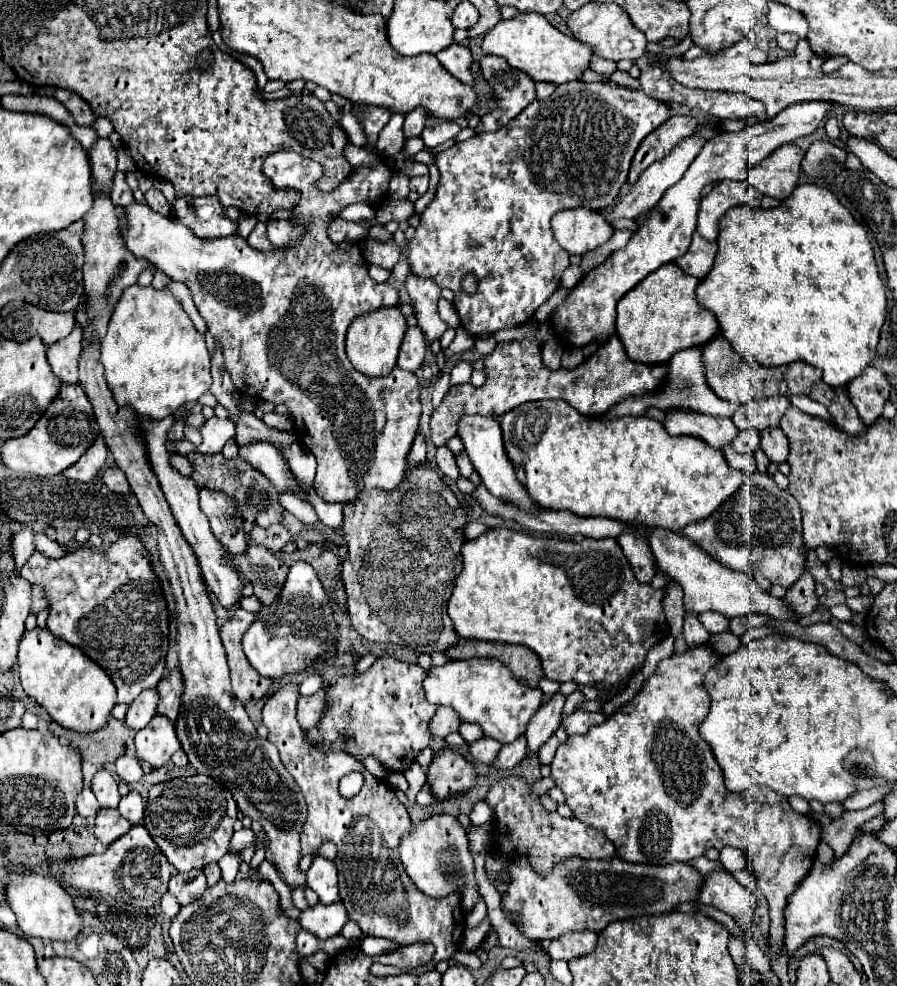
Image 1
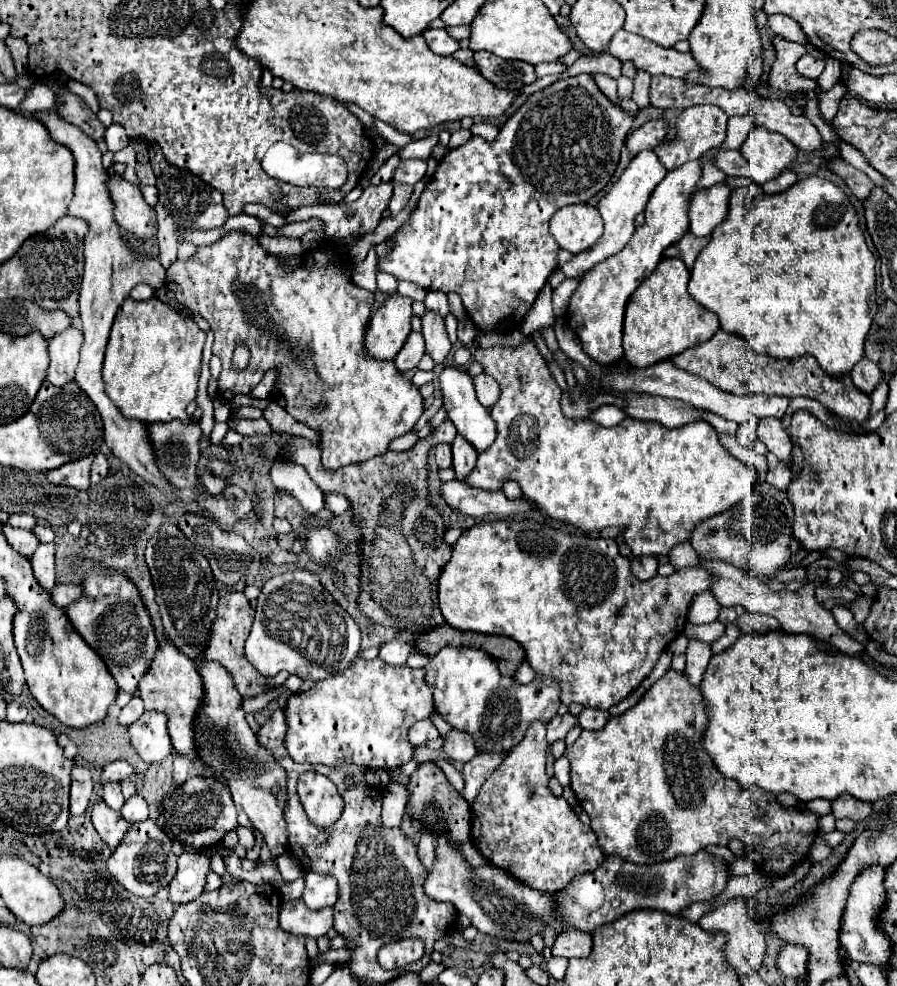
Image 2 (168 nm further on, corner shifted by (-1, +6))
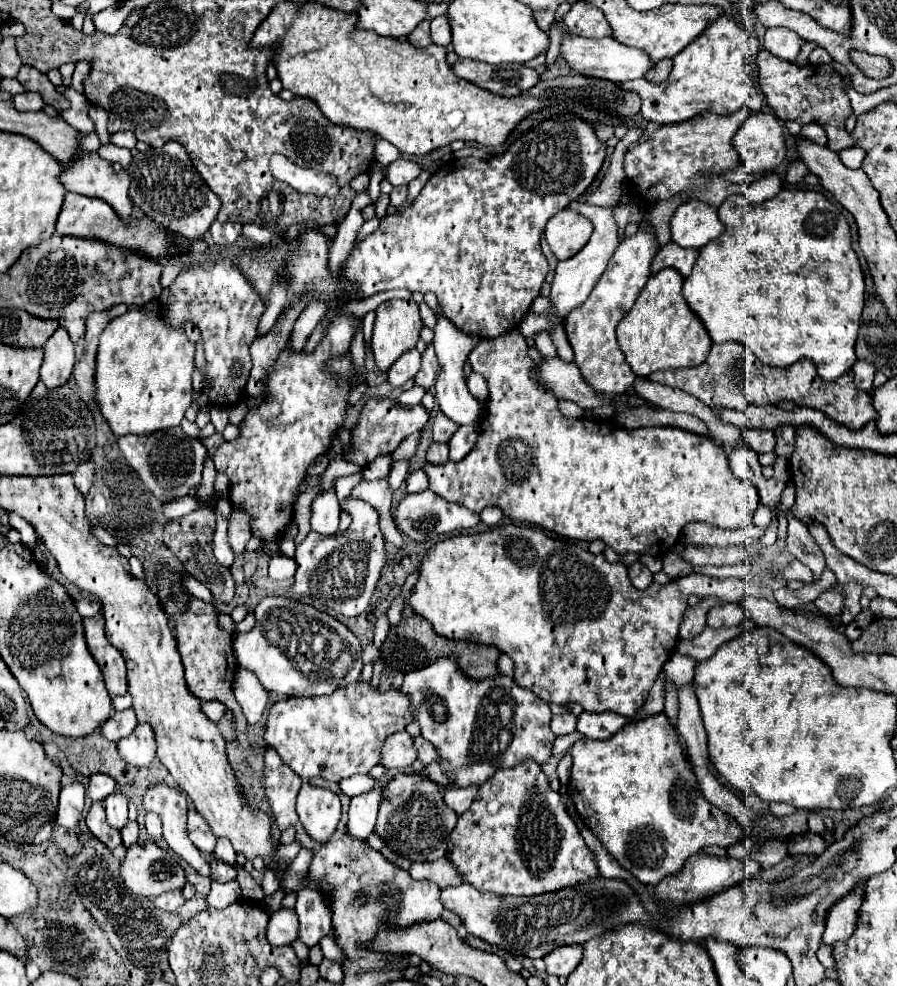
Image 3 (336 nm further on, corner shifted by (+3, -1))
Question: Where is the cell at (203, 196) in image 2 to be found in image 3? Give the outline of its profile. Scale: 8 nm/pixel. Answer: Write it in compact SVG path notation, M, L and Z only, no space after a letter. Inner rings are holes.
M169 141L161 149L135 153L127 173L131 177L129 195L135 207L139 207L155 223L189 241L203 239L209 233L209 227L217 219L221 201L199 177L199 173L187 159L187 151L179 143Z

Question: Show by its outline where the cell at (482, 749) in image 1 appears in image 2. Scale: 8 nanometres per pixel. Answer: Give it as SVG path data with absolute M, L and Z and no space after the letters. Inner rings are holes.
M451 730L443 736L443 748L441 750L445 752L447 758L451 758L455 762L469 762L477 754L473 738L465 732L459 732L459 730Z

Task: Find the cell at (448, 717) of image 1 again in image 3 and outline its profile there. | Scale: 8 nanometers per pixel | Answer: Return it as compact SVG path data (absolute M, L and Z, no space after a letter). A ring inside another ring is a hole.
M407 731L391 735L385 741L381 757L383 757L381 765L385 769L403 769L403 767L411 765L417 759L417 749L413 745L413 737Z

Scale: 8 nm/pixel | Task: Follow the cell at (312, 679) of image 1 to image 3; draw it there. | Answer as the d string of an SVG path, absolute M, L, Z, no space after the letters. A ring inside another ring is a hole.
M239 667L239 671L235 673L233 691L243 709L247 725L257 725L269 703L269 693L261 687L259 679L251 671L245 671L243 667Z

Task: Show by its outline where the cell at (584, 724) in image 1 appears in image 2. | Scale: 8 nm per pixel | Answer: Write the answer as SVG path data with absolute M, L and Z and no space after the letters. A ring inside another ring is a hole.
M583 708L579 714L579 724L583 730L601 730L609 720L609 712L595 710L595 708Z

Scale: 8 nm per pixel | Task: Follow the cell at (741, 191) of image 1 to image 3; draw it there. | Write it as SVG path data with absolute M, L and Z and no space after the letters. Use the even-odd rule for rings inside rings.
M705 201L683 203L671 219L671 239L679 247L701 249L709 241L717 239L723 231L723 223L717 209Z

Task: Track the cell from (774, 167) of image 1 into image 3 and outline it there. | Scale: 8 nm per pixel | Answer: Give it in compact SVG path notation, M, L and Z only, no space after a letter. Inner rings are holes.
M771 113L751 115L735 133L733 147L751 173L771 173L785 159L785 133Z

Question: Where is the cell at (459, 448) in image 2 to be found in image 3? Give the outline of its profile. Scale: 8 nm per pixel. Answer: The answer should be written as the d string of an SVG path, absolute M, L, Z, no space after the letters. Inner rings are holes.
M465 425L459 427L455 431L455 435L449 439L449 459L451 461L461 461L465 459L465 455L469 455L469 451L475 447L479 437L479 429L477 425Z

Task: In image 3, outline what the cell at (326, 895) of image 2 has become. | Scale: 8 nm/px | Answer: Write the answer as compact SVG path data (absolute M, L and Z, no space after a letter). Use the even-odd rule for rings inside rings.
M301 887L297 891L295 911L301 923L299 939L307 947L317 945L325 935L331 933L331 909L327 907L327 901L319 889Z

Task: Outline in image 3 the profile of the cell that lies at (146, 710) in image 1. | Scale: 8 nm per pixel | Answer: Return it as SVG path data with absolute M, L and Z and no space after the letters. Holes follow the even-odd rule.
M125 709L125 711L115 711L107 723L101 727L103 735L109 739L109 741L119 741L127 735L133 733L137 725L137 717L135 717L135 711L133 709Z

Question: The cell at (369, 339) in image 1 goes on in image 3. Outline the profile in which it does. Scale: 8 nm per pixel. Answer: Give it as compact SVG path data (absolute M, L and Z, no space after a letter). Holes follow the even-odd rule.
M391 299L377 307L377 319L373 329L373 355L381 371L387 371L405 351L413 349L419 331L421 317L413 299Z

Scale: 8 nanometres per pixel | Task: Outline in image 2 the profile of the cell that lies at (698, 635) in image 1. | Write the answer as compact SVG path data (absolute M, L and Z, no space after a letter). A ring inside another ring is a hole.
M689 640L689 648L687 648L685 656L687 656L685 676L697 688L701 684L701 678L705 674L709 658L711 658L711 646L705 642L699 642L699 640Z

